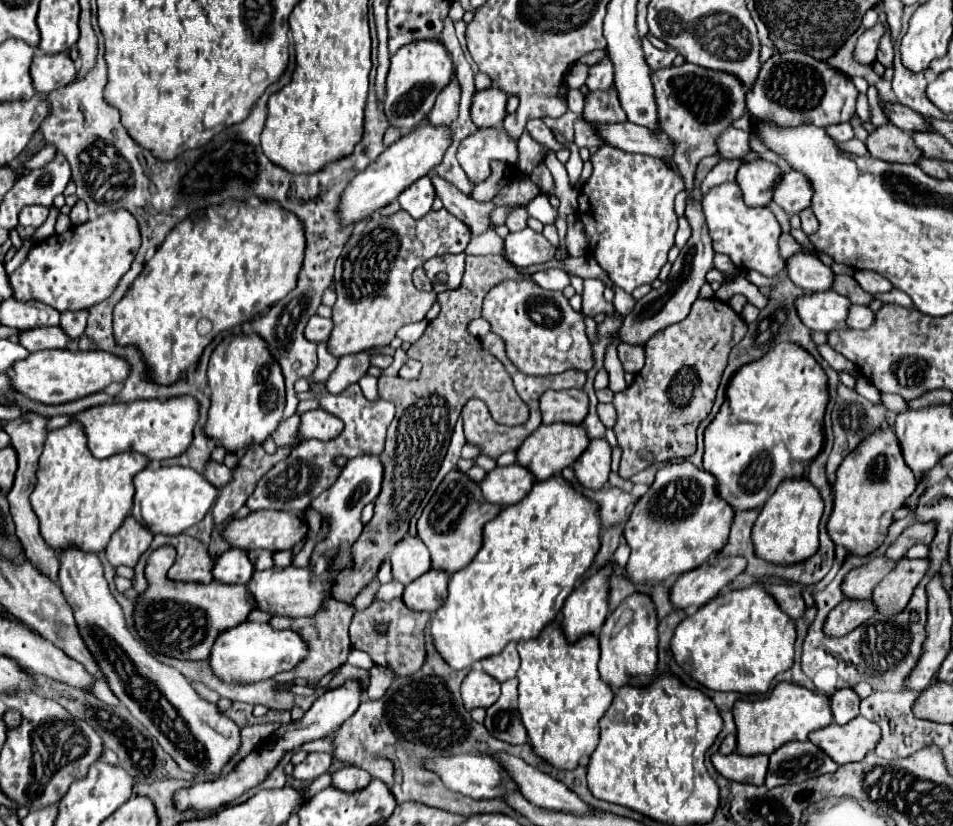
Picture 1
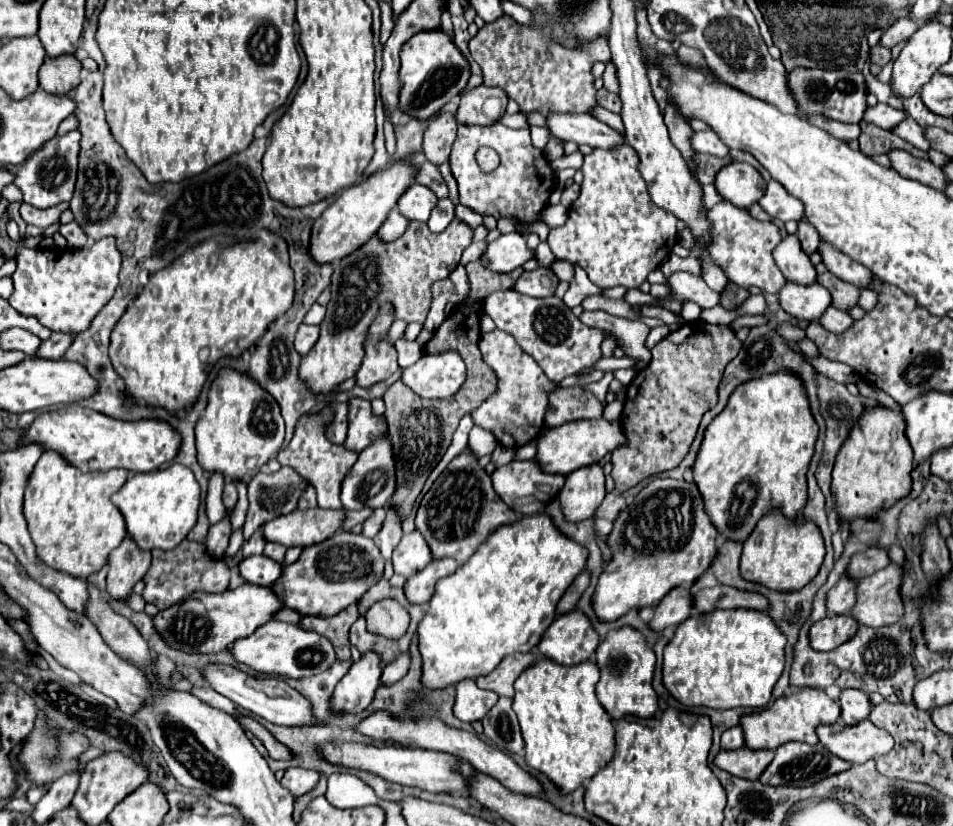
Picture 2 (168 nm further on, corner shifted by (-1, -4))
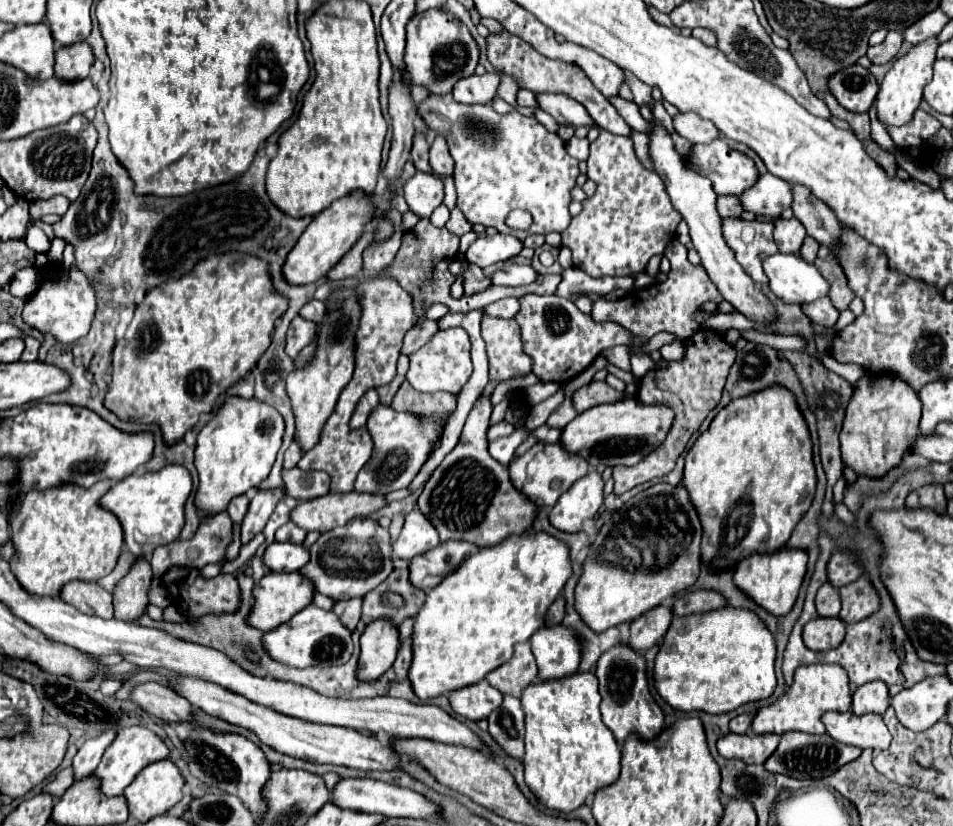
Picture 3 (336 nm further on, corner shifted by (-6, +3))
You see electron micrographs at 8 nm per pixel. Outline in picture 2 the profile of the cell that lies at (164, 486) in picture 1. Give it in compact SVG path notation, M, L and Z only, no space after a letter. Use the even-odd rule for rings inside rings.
M171 464L165 470L133 474L119 492L111 496L113 504L119 506L125 516L127 532L139 548L143 550L171 550L177 548L197 522L197 512L201 504L201 486L195 480L191 468L181 464Z

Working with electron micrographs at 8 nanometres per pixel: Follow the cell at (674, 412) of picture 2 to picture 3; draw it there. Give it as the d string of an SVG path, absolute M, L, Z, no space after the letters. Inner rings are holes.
M698 329L690 339L686 339L686 359L684 361L668 363L666 369L654 369L646 377L640 379L638 399L646 405L654 405L654 403L668 405L670 409L674 409L676 421L670 429L664 445L660 445L660 449L656 449L656 453L650 453L640 465L614 467L612 477L614 477L614 495L616 497L630 491L632 487L636 487L640 483L646 483L656 477L664 477L674 469L676 459L684 451L692 433L698 431L698 427L702 425L706 415L720 403L724 383L726 383L726 377L728 377L728 371L730 371L734 359L736 359L734 347L730 347L720 333L708 331L708 329Z

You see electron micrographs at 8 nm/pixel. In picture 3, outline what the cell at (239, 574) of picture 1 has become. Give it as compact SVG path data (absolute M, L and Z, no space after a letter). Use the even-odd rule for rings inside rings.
M274 541L272 545L266 547L264 553L264 565L270 567L272 571L298 571L306 565L308 561L308 549L304 545L296 543L278 543Z

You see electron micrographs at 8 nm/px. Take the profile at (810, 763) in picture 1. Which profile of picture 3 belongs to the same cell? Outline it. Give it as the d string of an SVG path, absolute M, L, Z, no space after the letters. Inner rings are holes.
M788 731L780 735L780 745L778 749L766 759L764 767L770 773L782 773L794 779L820 779L828 777L834 771L838 771L842 765L858 759L862 749L852 747L852 745L840 745L840 741L832 739L828 733L824 735L810 735L810 733L800 733L800 731Z

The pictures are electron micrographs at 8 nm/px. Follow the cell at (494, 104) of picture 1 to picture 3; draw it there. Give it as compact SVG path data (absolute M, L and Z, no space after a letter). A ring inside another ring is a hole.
M484 73L482 77L470 75L454 85L452 97L464 105L486 105L492 103L492 97L498 91L498 83L500 79L496 73Z

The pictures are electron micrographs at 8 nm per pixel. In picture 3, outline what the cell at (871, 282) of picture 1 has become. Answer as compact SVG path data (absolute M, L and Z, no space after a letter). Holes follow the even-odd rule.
M792 185L792 211L794 217L804 225L806 233L818 243L826 245L828 249L838 245L842 229L834 211L824 201L816 199L808 187Z

